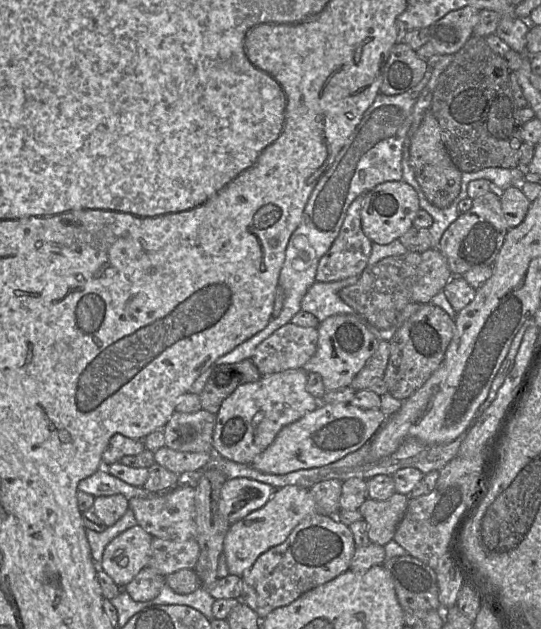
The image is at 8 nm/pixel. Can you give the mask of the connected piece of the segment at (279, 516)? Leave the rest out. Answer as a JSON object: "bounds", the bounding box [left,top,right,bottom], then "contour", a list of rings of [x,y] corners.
{"bounds":[223,485,316,577],"contour":[[[296,485],[276,489],[263,507],[230,526],[223,545],[229,574],[242,577],[261,554],[283,543],[302,520],[314,513],[316,503],[310,489]]]}

